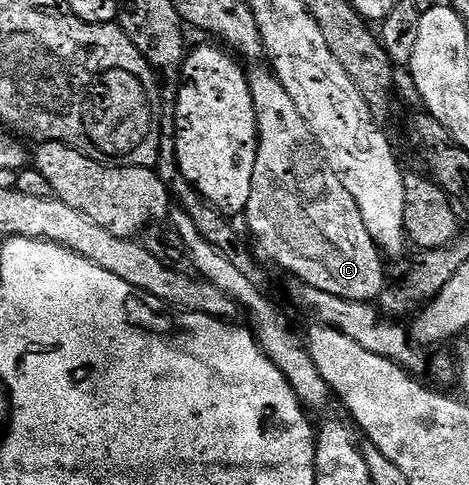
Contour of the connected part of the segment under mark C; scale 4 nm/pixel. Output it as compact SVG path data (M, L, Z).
M252 67L247 75L258 123L247 232L256 236L259 252L292 273L288 275L295 280L342 299L375 302L386 288L385 258L370 231L366 231L354 195L334 175L306 119L298 115L294 99L271 68Z

